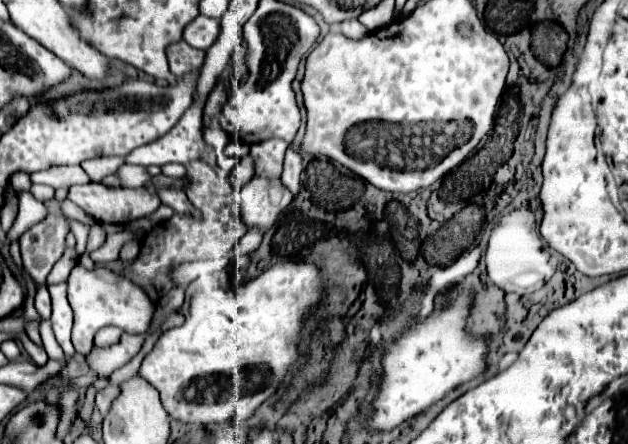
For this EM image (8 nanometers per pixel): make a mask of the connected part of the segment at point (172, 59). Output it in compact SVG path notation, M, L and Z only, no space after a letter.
M181 39L177 43L171 43L171 47L167 47L167 61L175 75L201 71L205 61L205 51L195 49Z

